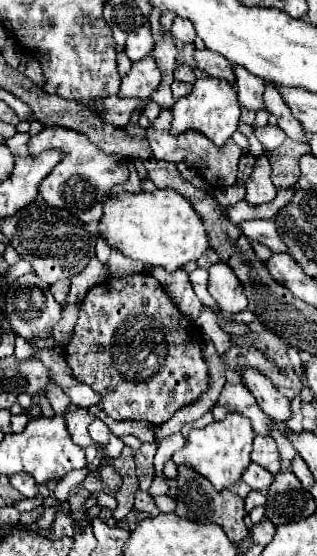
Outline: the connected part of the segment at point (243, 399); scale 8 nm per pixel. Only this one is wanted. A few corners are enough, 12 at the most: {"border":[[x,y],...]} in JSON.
{"border":[[226,383],[212,407],[216,421],[228,413],[248,417],[254,433],[268,433],[266,413],[242,383]]}

